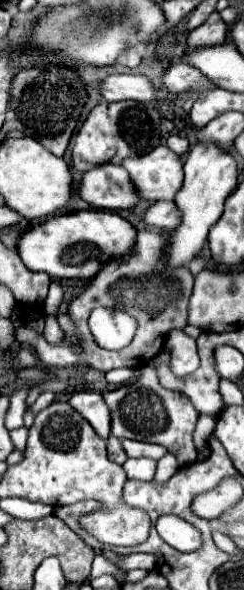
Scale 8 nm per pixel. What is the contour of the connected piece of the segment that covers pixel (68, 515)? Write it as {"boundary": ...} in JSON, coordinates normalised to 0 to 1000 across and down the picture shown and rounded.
{"boundary":[[[332,849],[332,853],[299,853],[299,856],[275,856],[275,859],[225,859],[217,863],[217,869],[250,880],[250,883],[266,883],[357,924],[377,927],[381,931],[418,932],[418,920],[406,919],[393,912],[373,908],[357,900],[332,895],[324,890],[324,876],[340,876],[340,873],[357,873],[357,869],[381,869],[381,866],[398,866],[414,858],[414,853],[398,849]]]}

